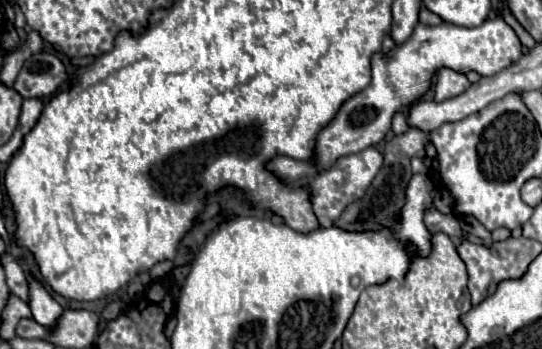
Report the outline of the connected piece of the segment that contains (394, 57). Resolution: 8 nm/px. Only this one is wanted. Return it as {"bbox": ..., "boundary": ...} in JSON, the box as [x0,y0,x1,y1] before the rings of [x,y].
{"bbox":[315,18,521,170],"boundary":[[[503,18],[485,20],[477,28],[463,28],[447,22],[439,26],[417,24],[413,36],[407,42],[395,46],[387,54],[373,54],[369,86],[351,96],[341,106],[333,122],[319,132],[315,146],[315,162],[319,170],[333,166],[333,162],[341,156],[357,154],[369,146],[379,144],[389,132],[393,116],[403,108],[409,108],[413,102],[421,100],[429,92],[437,70],[451,68],[461,74],[469,74],[473,70],[481,76],[491,76],[517,62],[519,56],[521,42]]]}

